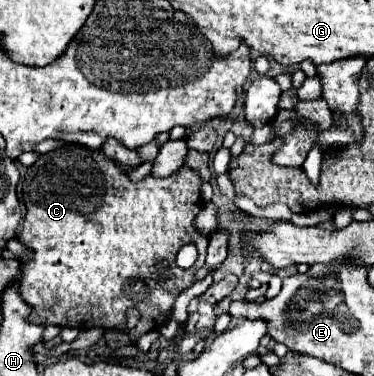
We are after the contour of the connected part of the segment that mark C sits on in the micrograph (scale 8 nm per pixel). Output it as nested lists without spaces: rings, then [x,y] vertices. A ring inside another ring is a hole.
[[[69,145],[69,147],[61,147],[61,149],[55,149],[55,151],[49,151],[45,155],[39,157],[39,161],[35,165],[31,165],[21,181],[21,187],[23,187],[23,201],[25,201],[25,207],[27,207],[27,215],[25,215],[25,221],[23,221],[23,229],[19,231],[19,239],[33,251],[31,257],[27,261],[23,261],[23,275],[21,275],[21,295],[23,299],[33,305],[33,323],[37,325],[59,325],[59,327],[75,327],[75,329],[91,329],[91,327],[101,327],[101,329],[121,329],[121,331],[127,331],[125,327],[125,311],[129,307],[137,307],[139,313],[141,313],[141,319],[137,323],[135,329],[129,329],[129,337],[131,341],[137,341],[143,333],[147,331],[155,331],[155,329],[161,329],[169,317],[171,317],[171,309],[173,309],[173,301],[175,297],[189,285],[193,283],[193,275],[197,269],[203,267],[205,263],[205,255],[207,255],[207,245],[209,245],[209,239],[205,235],[199,235],[195,233],[195,227],[193,227],[193,219],[195,215],[199,213],[199,209],[203,207],[203,201],[201,201],[201,195],[199,195],[199,185],[201,185],[201,179],[195,171],[191,171],[189,167],[181,167],[177,173],[165,177],[165,179],[155,179],[155,177],[145,177],[137,183],[129,181],[127,175],[111,161],[107,159],[101,151],[89,151],[89,149],[83,149],[79,145]],[[187,243],[195,243],[197,249],[199,249],[199,257],[195,261],[195,265],[191,269],[181,269],[177,263],[175,263],[175,257],[179,253],[179,249]]]

